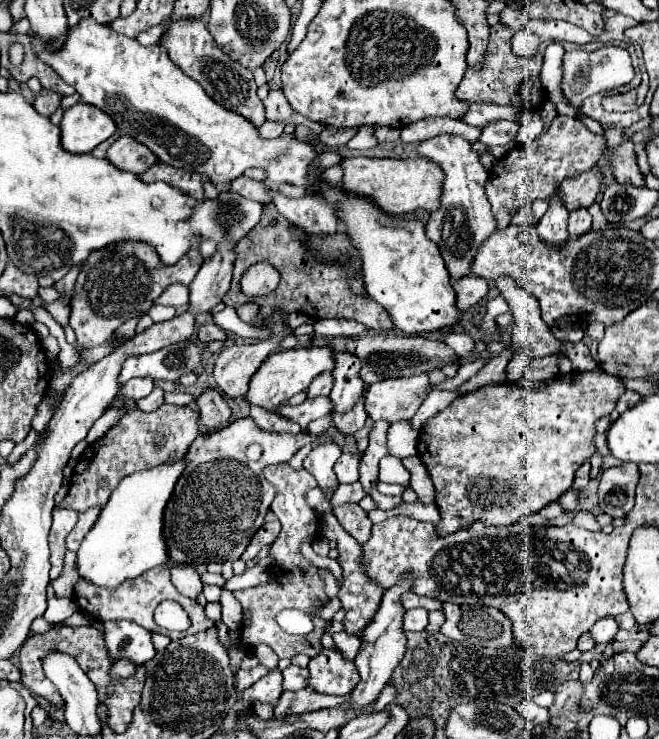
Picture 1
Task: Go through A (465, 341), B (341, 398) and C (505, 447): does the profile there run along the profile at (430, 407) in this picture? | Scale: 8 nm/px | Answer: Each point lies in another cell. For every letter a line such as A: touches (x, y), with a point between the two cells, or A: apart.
A: apart
B: apart
C: touches (438, 412)

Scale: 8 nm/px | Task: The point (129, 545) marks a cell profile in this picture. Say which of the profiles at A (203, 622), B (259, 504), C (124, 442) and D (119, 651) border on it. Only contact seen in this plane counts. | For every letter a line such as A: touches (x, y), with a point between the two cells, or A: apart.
A: touches (122, 583)
B: touches (166, 505)
C: touches (135, 472)
D: apart

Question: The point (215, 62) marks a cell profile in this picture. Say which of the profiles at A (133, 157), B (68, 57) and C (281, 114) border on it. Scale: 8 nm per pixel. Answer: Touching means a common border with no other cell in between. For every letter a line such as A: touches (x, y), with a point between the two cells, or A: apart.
A: apart
B: touches (204, 90)
C: touches (264, 110)

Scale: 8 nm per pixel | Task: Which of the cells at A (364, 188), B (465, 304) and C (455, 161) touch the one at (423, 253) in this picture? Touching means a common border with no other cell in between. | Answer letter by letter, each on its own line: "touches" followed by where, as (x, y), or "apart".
A: touches (368, 200)
B: touches (455, 298)
C: touches (439, 251)

